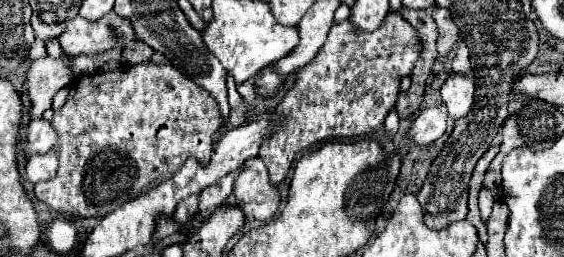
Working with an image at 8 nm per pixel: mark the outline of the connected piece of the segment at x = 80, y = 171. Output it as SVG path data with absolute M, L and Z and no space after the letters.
M144 61L140 65L126 65L116 71L94 73L72 81L66 103L54 111L52 127L58 133L56 155L60 165L54 179L34 185L36 199L58 213L100 219L120 203L130 201L142 191L172 177L188 157L208 163L212 137L220 131L222 119L214 97L200 89L180 69Z

